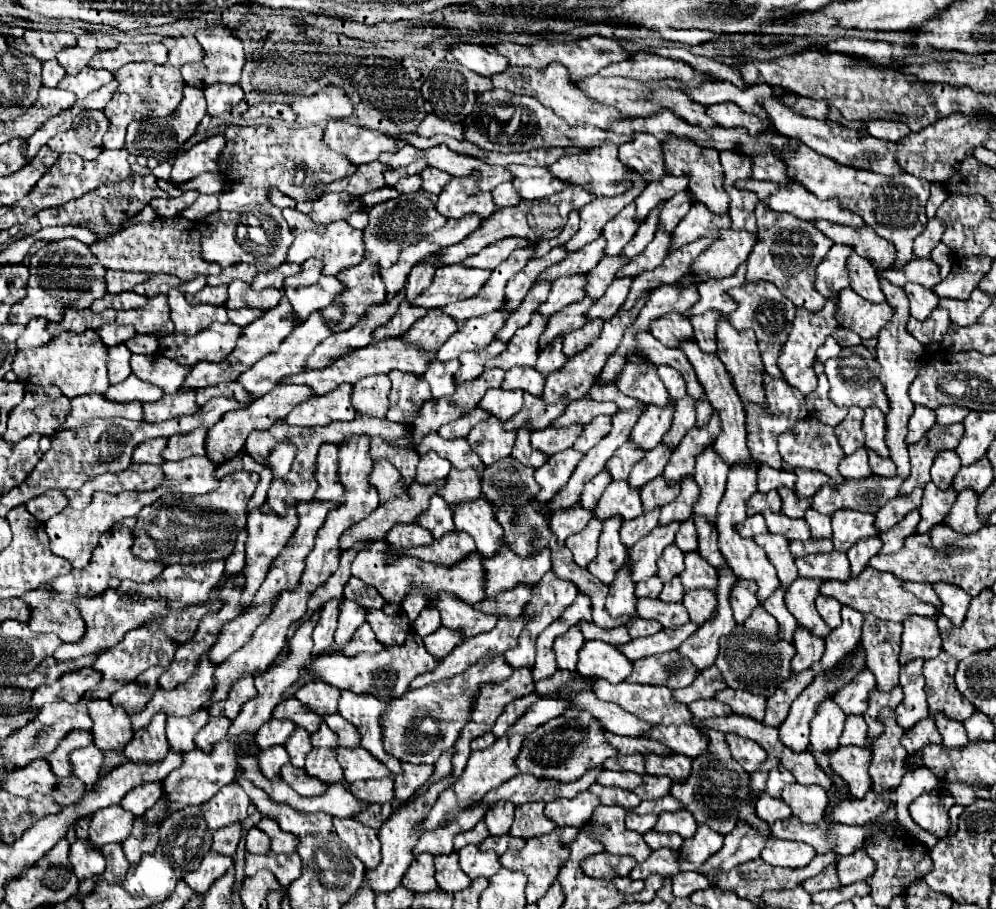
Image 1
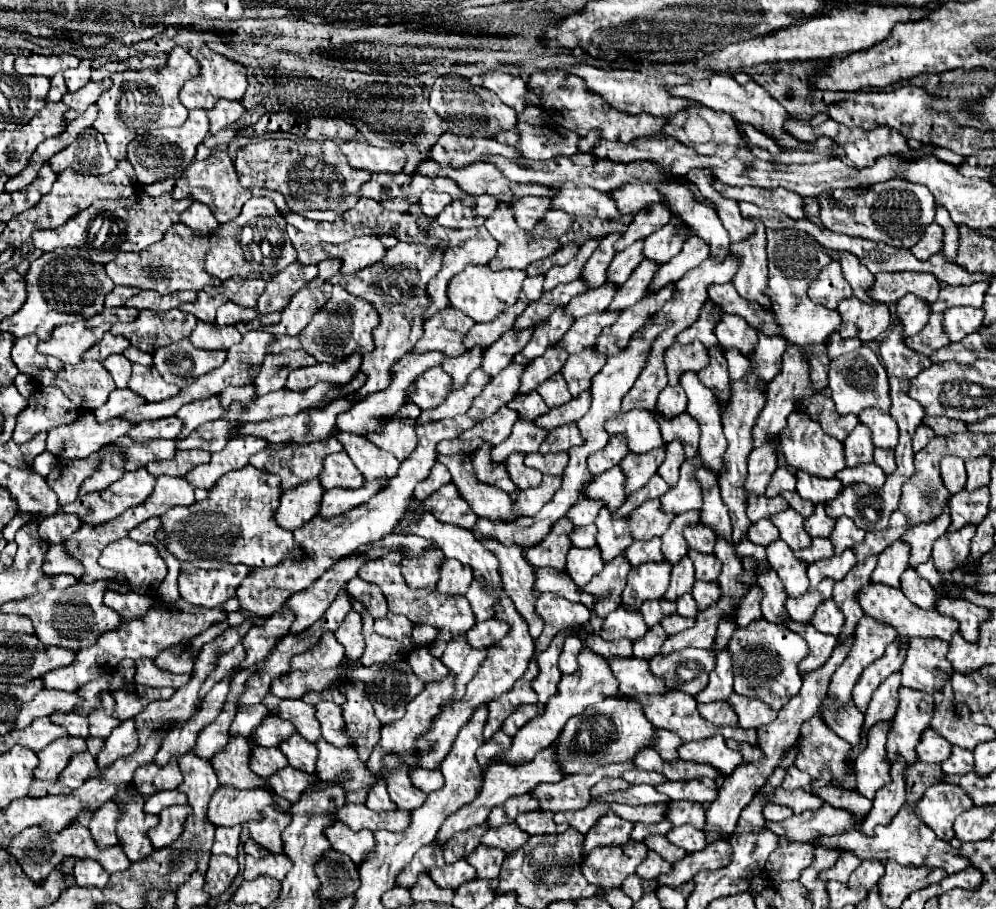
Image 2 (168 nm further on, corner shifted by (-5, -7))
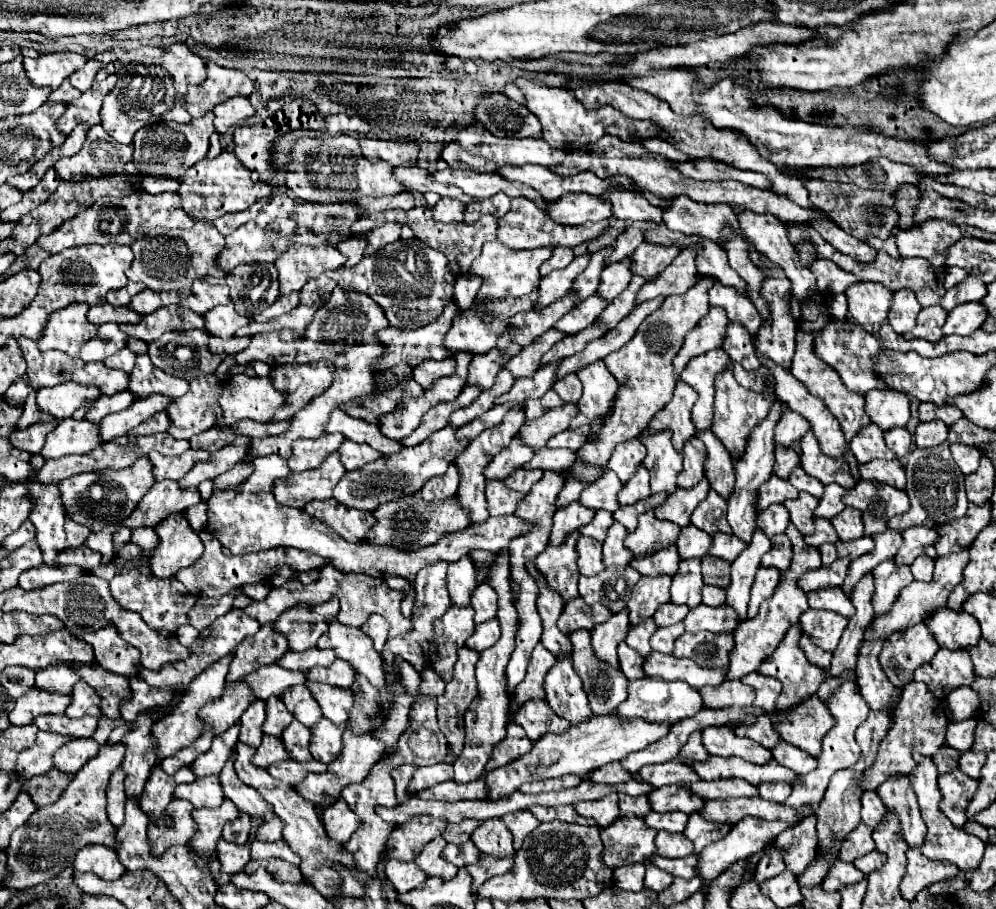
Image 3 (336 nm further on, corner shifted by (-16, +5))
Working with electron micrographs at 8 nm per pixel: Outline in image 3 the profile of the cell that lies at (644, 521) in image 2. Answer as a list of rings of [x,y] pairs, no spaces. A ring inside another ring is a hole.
[[[654,509],[642,513],[638,517],[638,527],[628,533],[626,545],[632,549],[634,557],[640,557],[640,553],[648,553],[648,549],[658,549],[660,545],[670,545],[676,543],[680,529],[676,523],[658,519]]]

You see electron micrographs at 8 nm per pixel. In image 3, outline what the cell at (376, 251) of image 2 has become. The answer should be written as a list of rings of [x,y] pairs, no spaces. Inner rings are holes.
[[[384,223],[382,227],[376,227],[376,229],[368,231],[368,233],[364,233],[362,237],[368,243],[366,255],[372,255],[378,249],[382,249],[384,245],[400,239],[400,223]]]

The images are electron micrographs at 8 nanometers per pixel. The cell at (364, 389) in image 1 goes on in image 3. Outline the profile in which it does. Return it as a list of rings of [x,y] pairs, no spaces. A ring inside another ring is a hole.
[[[400,239],[392,245],[386,245],[372,257],[364,257],[362,263],[354,265],[352,269],[340,267],[336,271],[330,271],[328,275],[336,279],[344,289],[370,295],[384,309],[392,327],[418,329],[434,321],[442,313],[444,305],[452,301],[452,287],[456,279],[448,273],[446,263],[448,259],[436,249],[424,245],[424,241]]]

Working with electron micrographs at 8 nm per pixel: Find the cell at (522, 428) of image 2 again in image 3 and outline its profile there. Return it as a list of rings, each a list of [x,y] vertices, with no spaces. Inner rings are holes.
[[[514,435],[512,443],[508,445],[508,449],[500,451],[490,463],[488,469],[484,469],[486,477],[508,477],[508,473],[512,473],[512,469],[522,467],[524,463],[528,463],[534,457],[534,449],[524,445],[520,435]]]

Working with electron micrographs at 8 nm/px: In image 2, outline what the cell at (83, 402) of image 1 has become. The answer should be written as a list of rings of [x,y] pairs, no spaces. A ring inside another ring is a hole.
[[[87,413],[75,423],[51,429],[47,437],[47,451],[53,457],[65,461],[83,459],[103,449],[109,441],[125,435],[131,427],[133,423],[119,417],[109,419],[105,423],[97,423],[93,413]]]

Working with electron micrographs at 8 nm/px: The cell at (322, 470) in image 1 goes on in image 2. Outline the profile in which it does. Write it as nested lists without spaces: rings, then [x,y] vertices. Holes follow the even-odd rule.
[[[345,451],[325,457],[325,467],[321,471],[321,485],[325,491],[335,487],[355,489],[355,487],[361,487],[363,481],[365,479],[361,477],[361,473],[357,471],[357,467],[353,465],[353,461]]]

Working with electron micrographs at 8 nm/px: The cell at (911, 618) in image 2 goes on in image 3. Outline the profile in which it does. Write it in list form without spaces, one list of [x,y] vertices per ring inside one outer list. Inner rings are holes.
[[[948,607],[936,609],[930,617],[924,619],[936,641],[948,649],[966,649],[976,645],[980,639],[980,625],[974,615],[964,609],[954,611]]]

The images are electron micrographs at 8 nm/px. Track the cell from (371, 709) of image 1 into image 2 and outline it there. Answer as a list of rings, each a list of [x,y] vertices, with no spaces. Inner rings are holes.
[[[397,755],[385,757],[385,765],[387,765],[389,773],[385,773],[383,779],[387,781],[387,791],[391,795],[391,801],[397,805],[397,809],[413,811],[413,809],[421,807],[425,803],[427,795],[421,793],[419,789],[413,789],[411,781],[409,781],[409,771],[399,767],[399,757]]]

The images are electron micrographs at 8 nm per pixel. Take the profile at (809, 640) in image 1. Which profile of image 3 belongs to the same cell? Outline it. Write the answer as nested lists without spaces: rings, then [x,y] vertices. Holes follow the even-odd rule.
[[[808,609],[800,615],[802,631],[812,639],[814,645],[822,647],[824,651],[834,651],[838,641],[848,625],[848,619],[832,613],[832,611],[816,611]]]

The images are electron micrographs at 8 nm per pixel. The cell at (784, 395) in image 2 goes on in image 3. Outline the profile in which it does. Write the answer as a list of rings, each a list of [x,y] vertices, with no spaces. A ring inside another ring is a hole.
[[[776,401],[768,415],[756,425],[756,429],[752,429],[748,441],[746,441],[746,449],[744,455],[740,457],[740,461],[734,463],[734,471],[736,471],[736,487],[734,493],[728,499],[728,523],[732,527],[732,533],[742,539],[742,541],[750,541],[752,533],[756,529],[754,525],[754,517],[756,517],[756,509],[754,509],[754,501],[756,501],[756,493],[758,487],[772,475],[772,465],[774,465],[774,427],[780,421],[780,415],[788,409],[788,405],[784,405],[782,401]]]

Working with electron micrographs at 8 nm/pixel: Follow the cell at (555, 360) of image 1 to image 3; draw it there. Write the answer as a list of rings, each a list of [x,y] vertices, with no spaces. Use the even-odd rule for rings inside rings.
[[[568,373],[566,377],[556,379],[552,389],[554,389],[554,391],[562,397],[562,401],[566,401],[566,403],[576,403],[576,401],[580,399],[580,393],[582,393],[582,385],[580,385],[580,379],[576,377],[576,373]]]

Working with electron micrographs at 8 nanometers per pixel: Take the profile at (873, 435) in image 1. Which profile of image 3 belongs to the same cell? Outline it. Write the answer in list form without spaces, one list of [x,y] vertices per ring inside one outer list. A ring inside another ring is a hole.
[[[868,391],[866,395],[866,413],[872,423],[882,431],[894,427],[906,427],[910,419],[910,401],[900,391]]]

